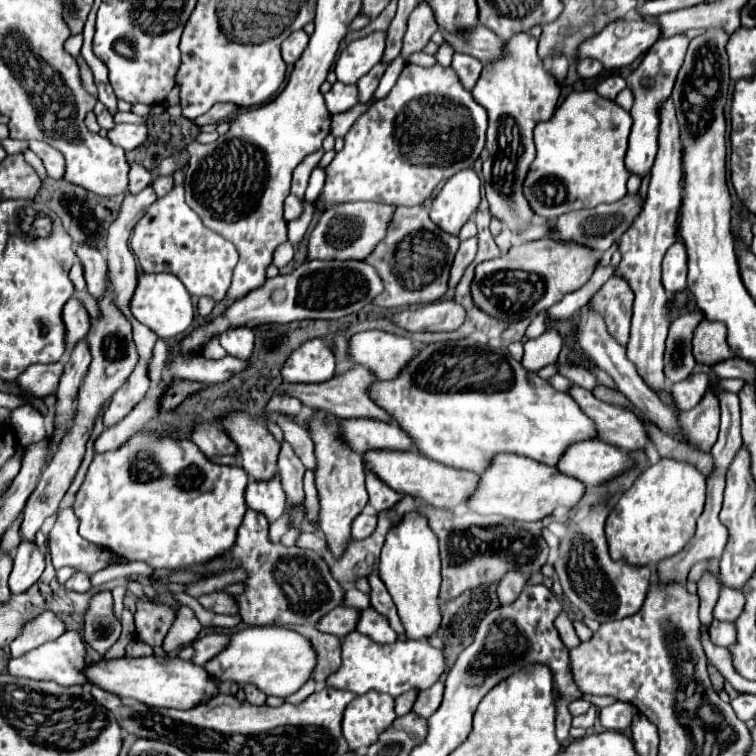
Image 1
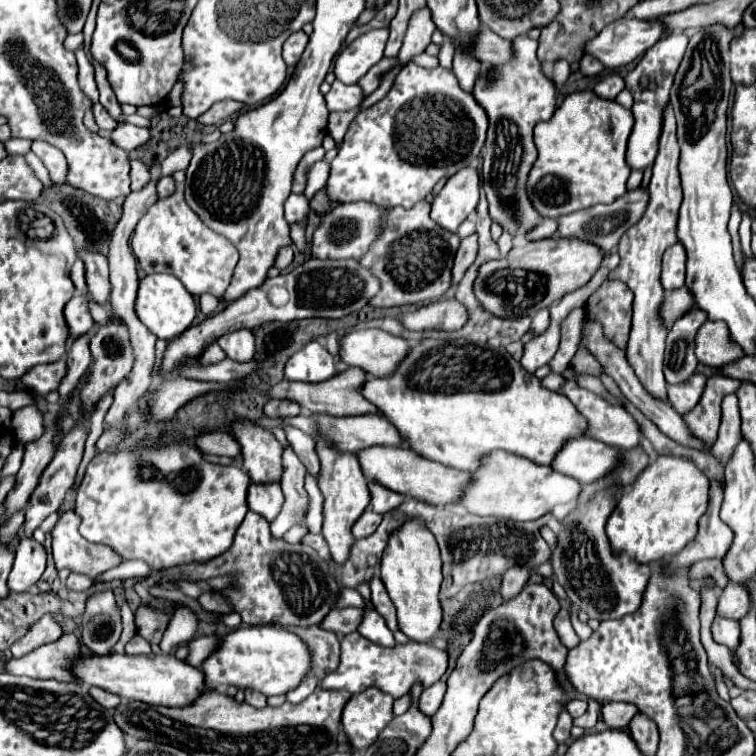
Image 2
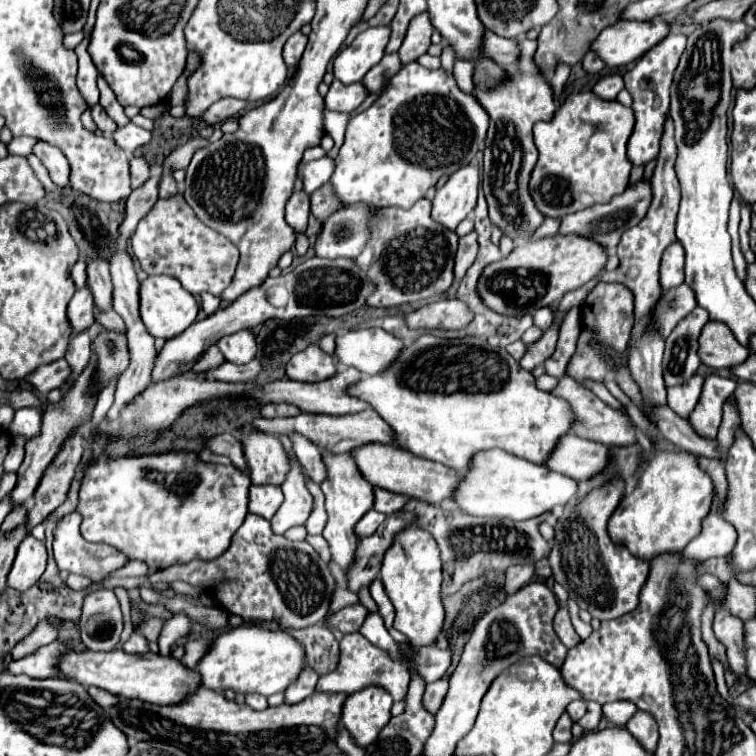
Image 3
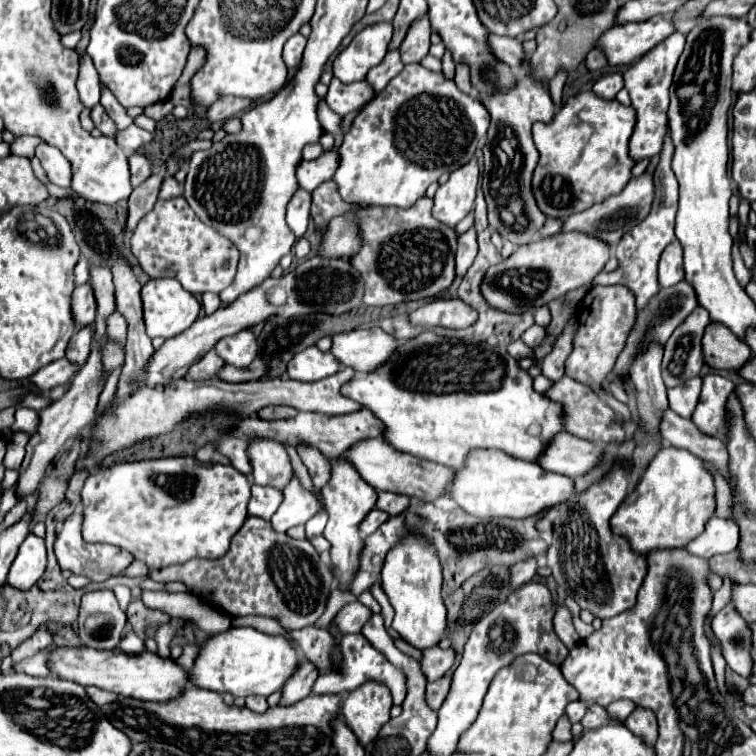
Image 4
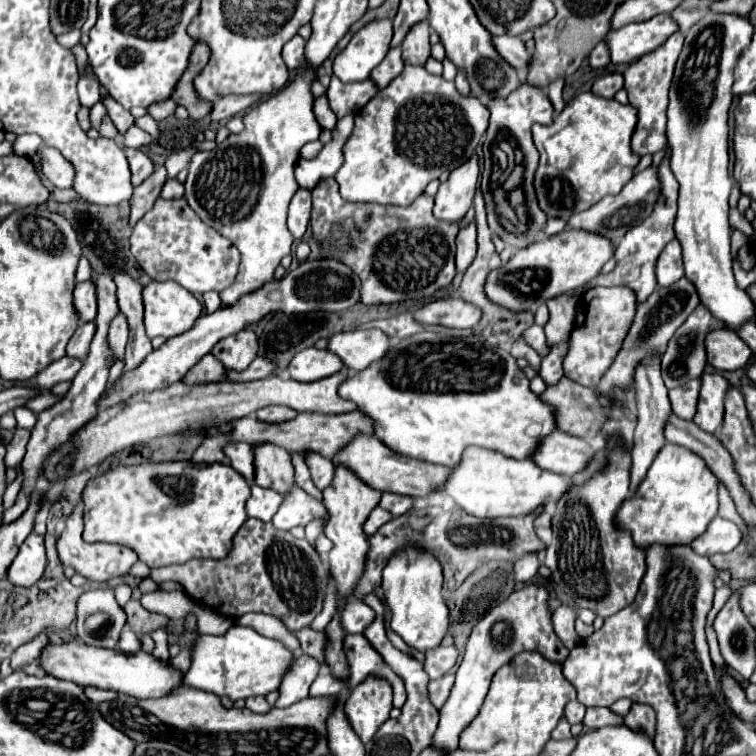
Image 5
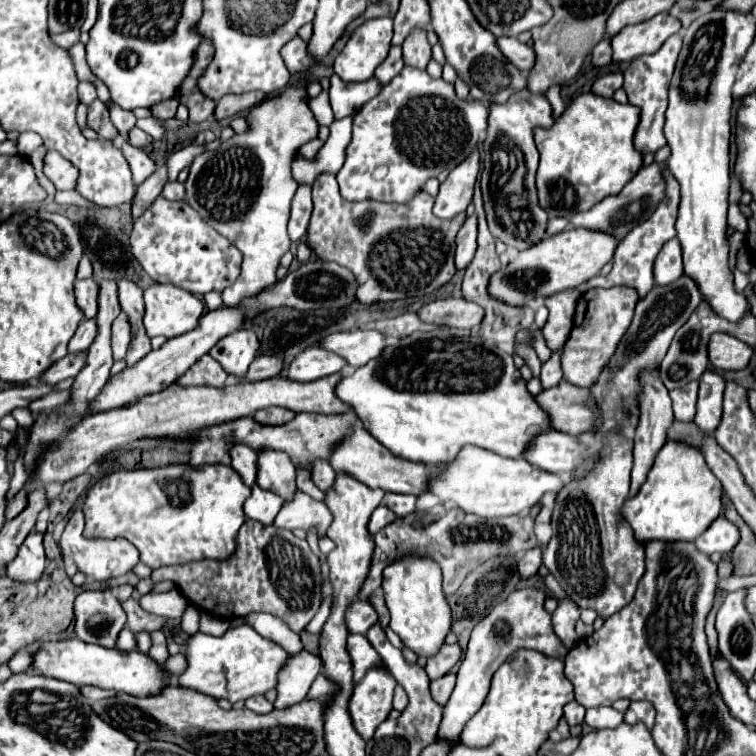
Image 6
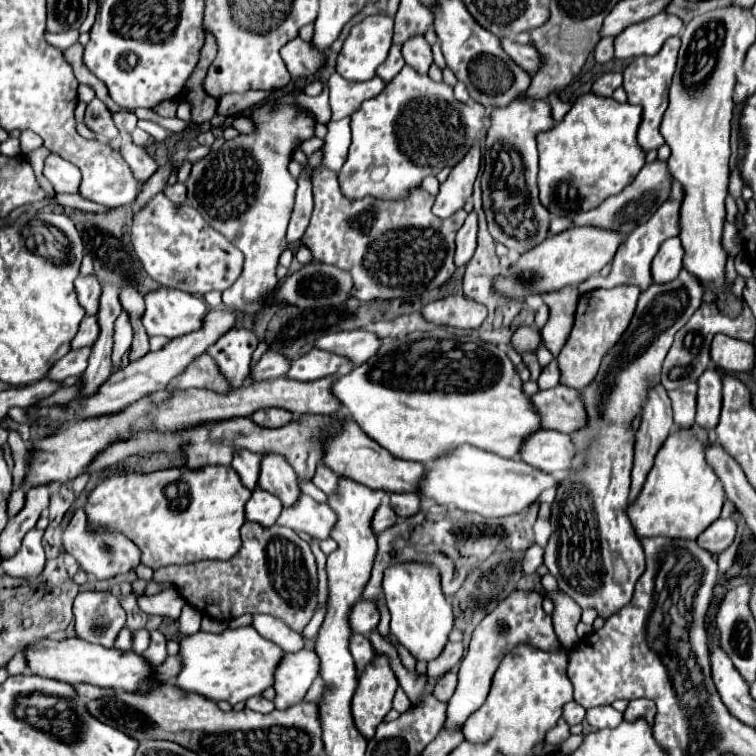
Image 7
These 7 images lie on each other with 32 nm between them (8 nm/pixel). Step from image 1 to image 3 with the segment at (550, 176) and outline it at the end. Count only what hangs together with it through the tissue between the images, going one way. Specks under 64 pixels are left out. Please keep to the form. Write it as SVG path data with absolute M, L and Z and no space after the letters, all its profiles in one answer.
M594 92L568 96L550 122L536 122L534 144L540 158L530 180L536 208L540 208L544 216L564 218L572 212L608 202L612 196L624 192L632 170L626 156L632 128L632 108L616 100L600 100Z

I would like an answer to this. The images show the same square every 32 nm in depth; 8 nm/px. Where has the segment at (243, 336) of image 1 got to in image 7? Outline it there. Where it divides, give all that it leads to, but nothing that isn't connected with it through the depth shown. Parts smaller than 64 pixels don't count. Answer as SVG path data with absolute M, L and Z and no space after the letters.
M234 327L220 336L208 350L218 364L220 374L230 382L232 388L242 388L250 374L250 358L258 346L258 338L252 330Z

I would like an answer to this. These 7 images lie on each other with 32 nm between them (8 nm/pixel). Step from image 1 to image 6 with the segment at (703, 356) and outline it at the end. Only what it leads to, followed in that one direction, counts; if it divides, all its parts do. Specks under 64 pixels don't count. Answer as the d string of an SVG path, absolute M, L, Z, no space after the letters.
M718 332L710 340L708 356L718 370L744 370L754 356L754 348L734 336Z

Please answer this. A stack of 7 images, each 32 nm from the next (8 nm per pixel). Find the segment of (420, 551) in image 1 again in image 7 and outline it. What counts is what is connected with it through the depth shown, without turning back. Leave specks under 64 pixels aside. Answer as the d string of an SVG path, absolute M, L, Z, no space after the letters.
M416 562L388 568L384 574L384 596L392 614L390 628L396 640L404 648L408 648L416 660L430 662L438 658L454 628L454 614L452 606L446 602L440 590L440 576L436 568L432 568L430 564Z

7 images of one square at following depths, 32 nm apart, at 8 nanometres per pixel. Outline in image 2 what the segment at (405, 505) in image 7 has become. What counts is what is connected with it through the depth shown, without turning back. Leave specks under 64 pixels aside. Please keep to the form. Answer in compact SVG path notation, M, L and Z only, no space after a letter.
M368 480L368 484L370 484L370 492L372 492L372 508L376 512L380 512L380 514L392 512L404 502L404 496L400 496L396 492L388 492L388 490L380 488L380 484L372 484L372 480Z

